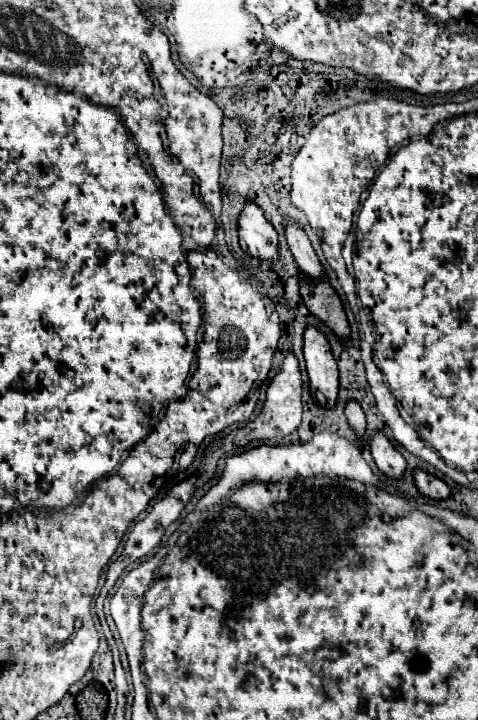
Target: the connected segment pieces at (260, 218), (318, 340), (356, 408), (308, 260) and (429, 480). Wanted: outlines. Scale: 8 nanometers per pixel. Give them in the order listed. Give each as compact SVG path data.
M246 202L238 218L238 236L246 254L258 256L262 260L278 258L278 234L254 202Z
M314 326L304 330L304 358L312 398L322 406L332 408L338 396L338 366L326 334Z
M348 400L344 412L346 412L346 418L348 418L348 422L352 424L356 436L362 438L364 432L366 432L366 418L364 418L364 410L360 408L360 404L358 404L356 400Z
M288 218L284 230L286 230L288 248L294 254L294 260L300 266L300 270L306 272L312 278L320 278L320 274L324 274L322 272L322 264L320 264L320 260L318 260L312 244L310 244L310 240L308 240L304 228L296 220Z
M420 468L414 470L414 482L416 482L418 490L428 498L446 500L450 496L450 488L448 488L448 484L444 480L440 480L440 478L436 478L436 476L420 470Z

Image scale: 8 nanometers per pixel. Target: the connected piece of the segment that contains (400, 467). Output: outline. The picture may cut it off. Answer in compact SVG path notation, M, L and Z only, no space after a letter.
M376 432L370 438L370 452L376 460L376 466L380 468L382 474L390 478L400 478L406 470L406 460L404 456L392 446L392 442L384 436L384 432Z

